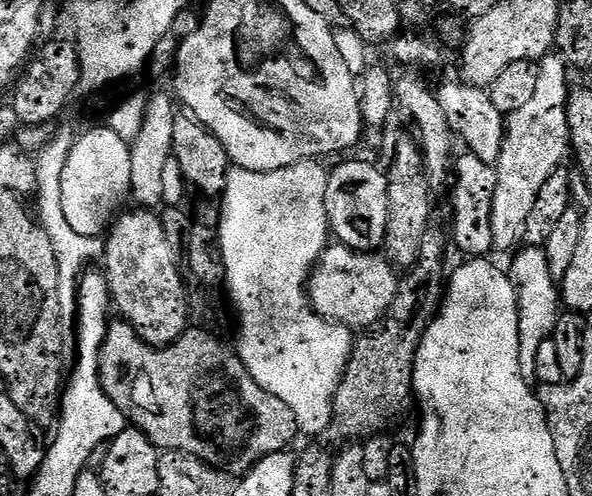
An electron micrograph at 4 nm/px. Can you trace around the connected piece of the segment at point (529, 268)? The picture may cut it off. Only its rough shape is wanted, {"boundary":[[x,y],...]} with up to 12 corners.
{"boundary":[[545,248],[508,275],[518,297],[520,367],[554,334],[561,298]]}

